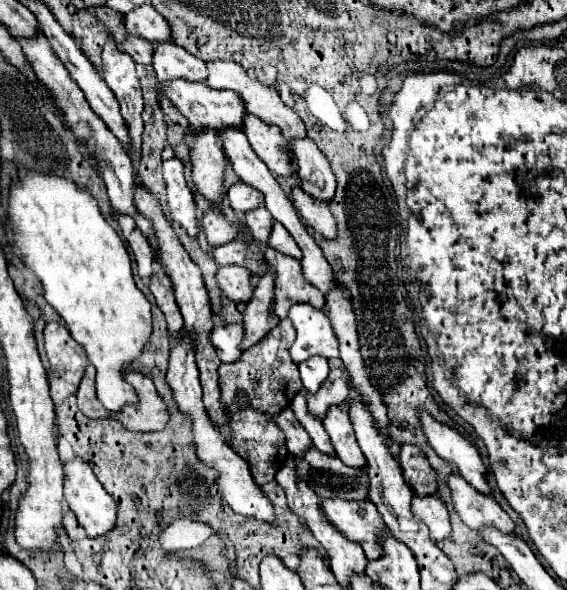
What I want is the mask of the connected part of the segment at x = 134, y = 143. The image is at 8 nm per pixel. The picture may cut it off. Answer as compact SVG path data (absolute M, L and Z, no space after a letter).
M108 40L102 50L102 66L104 66L104 82L114 92L120 114L124 116L128 134L130 134L130 156L140 160L140 144L142 144L142 92L136 76L136 62L118 50L118 46Z

